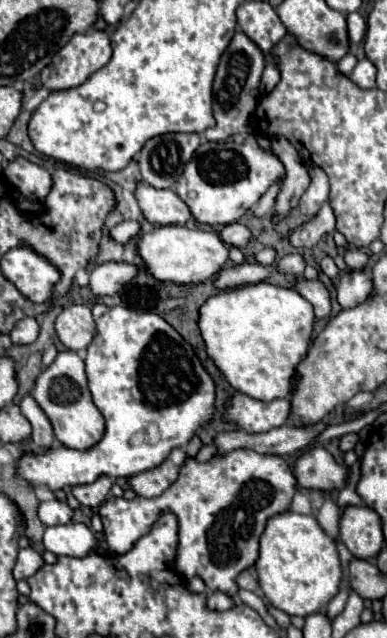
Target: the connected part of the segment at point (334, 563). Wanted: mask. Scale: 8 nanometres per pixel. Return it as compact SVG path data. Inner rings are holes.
M284 511L268 519L260 537L260 555L254 567L258 573L258 585L268 603L290 617L308 617L324 611L330 599L338 593L342 579L336 543L320 529L314 515L300 515L292 511Z

